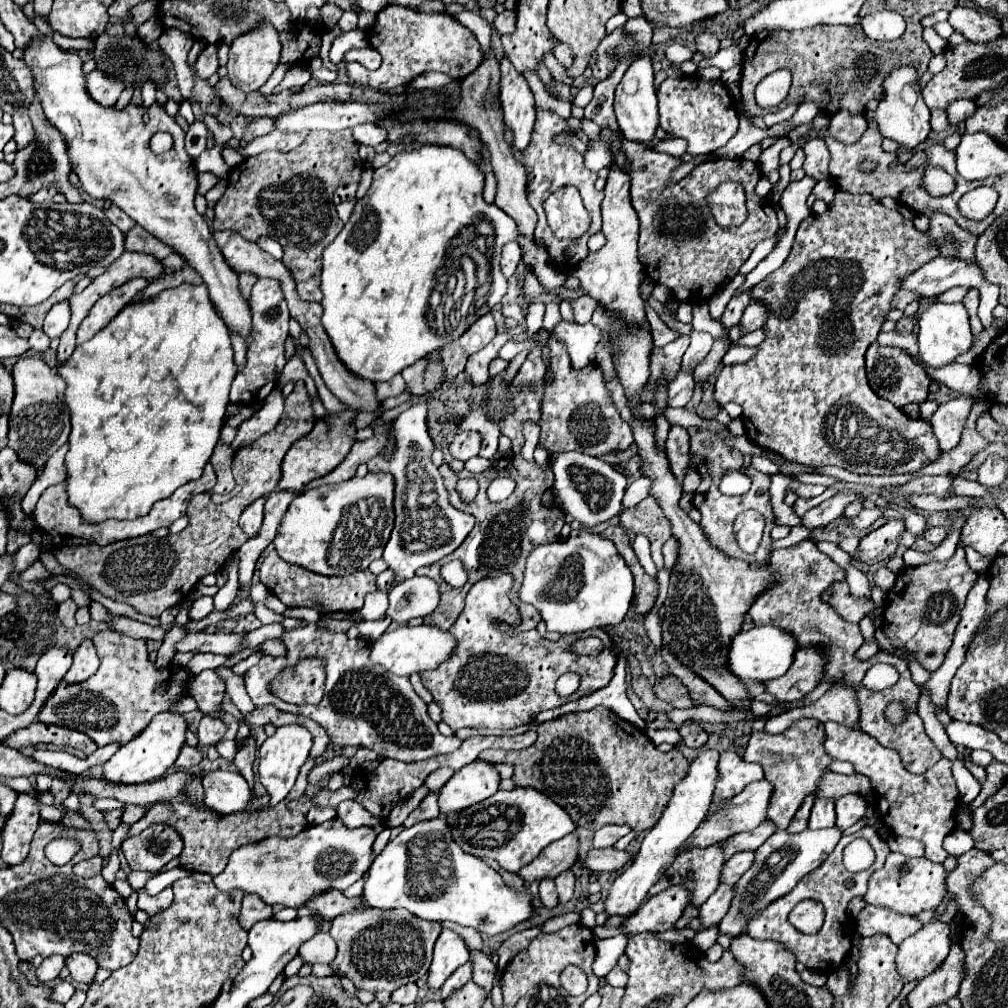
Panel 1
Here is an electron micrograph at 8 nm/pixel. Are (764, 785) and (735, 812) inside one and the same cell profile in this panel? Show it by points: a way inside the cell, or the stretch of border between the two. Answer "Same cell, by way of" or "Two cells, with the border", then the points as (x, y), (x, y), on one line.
Same cell, by way of (739, 812)

